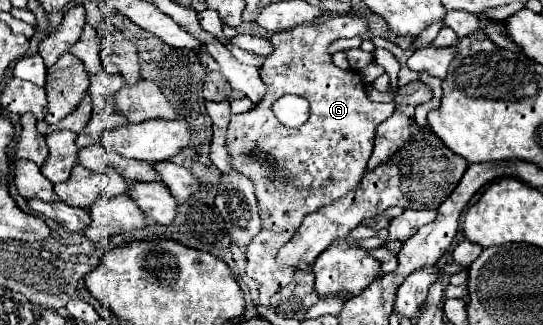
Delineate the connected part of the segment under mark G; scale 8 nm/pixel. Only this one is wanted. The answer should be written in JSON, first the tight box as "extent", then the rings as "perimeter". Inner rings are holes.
{"extent":[227,16,395,306],"perimeter":[[[325,16],[311,24],[275,34],[271,38],[275,50],[261,68],[261,80],[267,86],[265,98],[253,110],[231,116],[227,128],[231,166],[253,182],[263,222],[259,236],[251,240],[245,252],[247,274],[259,284],[259,302],[263,306],[269,306],[269,298],[285,284],[293,282],[297,270],[275,262],[279,248],[295,236],[307,214],[359,186],[373,150],[375,128],[393,114],[395,106],[391,102],[371,102],[361,76],[355,70],[337,68],[327,52],[333,40],[363,36],[363,32],[367,32],[367,22],[359,16]],[[285,94],[303,96],[311,106],[309,120],[301,128],[283,126],[271,110],[273,102]],[[257,154],[263,154],[265,160],[259,160]],[[273,170],[281,170],[285,176],[291,176],[291,180],[275,180]]]}

